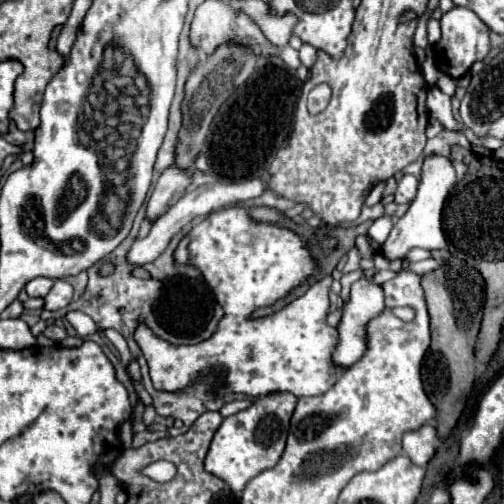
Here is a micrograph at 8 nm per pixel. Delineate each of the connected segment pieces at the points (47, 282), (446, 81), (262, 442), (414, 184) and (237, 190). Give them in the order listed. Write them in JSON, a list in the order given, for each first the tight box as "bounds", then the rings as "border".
[{"bounds":[26,278,54,298],"border":[[[34,278],[34,280],[30,280],[30,282],[26,284],[26,294],[28,294],[30,298],[34,298],[34,296],[44,298],[44,296],[50,292],[52,284],[54,284],[52,278]]]},{"bounds":[438,74,456,96],"border":[[[442,74],[442,78],[438,80],[438,88],[446,94],[446,96],[454,96],[456,94],[456,80],[448,74]]]},{"bounds":[206,392,298,494],"border":[[[276,392],[264,398],[256,398],[250,408],[244,408],[224,418],[206,454],[206,470],[222,478],[234,494],[240,494],[248,480],[252,480],[262,470],[274,468],[276,462],[280,460],[284,446],[286,446],[290,418],[296,408],[296,402],[298,398],[294,394]]]},{"bounds":[394,174,418,204],"border":[[[404,174],[402,180],[398,182],[396,192],[394,192],[394,200],[396,200],[398,204],[412,202],[414,196],[416,196],[416,188],[418,188],[418,178],[416,178],[416,176],[410,176],[410,174]]]},{"bounds":[126,178,266,266],"border":[[[249,178],[246,181],[242,180],[242,182],[208,184],[208,186],[200,186],[200,188],[192,190],[192,192],[186,192],[164,216],[160,216],[160,218],[152,224],[152,230],[150,230],[150,234],[148,234],[144,240],[136,240],[136,242],[132,244],[132,248],[130,248],[128,254],[126,254],[128,264],[132,264],[132,266],[144,266],[144,264],[156,260],[156,258],[166,250],[168,242],[170,242],[188,222],[192,222],[194,218],[206,216],[206,214],[210,214],[212,210],[226,208],[228,204],[236,204],[236,202],[240,202],[240,200],[256,198],[256,196],[260,196],[264,190],[266,190],[266,188],[264,188],[264,180]]]}]

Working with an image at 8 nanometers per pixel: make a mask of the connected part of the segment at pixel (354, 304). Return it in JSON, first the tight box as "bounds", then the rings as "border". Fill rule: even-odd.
{"bounds":[332,282,384,370],"border":[[[354,282],[352,284],[352,290],[350,290],[350,298],[348,302],[342,306],[342,316],[340,316],[340,322],[336,326],[338,330],[338,344],[332,352],[332,364],[338,368],[338,370],[346,370],[350,368],[352,364],[356,364],[364,352],[366,352],[366,346],[368,346],[368,336],[366,336],[366,328],[368,328],[368,322],[376,316],[380,316],[380,312],[384,310],[384,292],[382,292],[382,286],[374,284],[374,282]]]}

